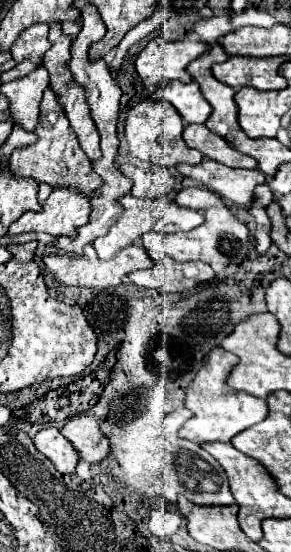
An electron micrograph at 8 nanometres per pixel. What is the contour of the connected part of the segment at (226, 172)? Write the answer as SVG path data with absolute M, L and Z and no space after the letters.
M204 159L198 165L182 163L176 165L176 169L196 183L214 189L222 199L230 199L244 207L254 201L256 185L264 183L264 173L260 169L236 169L212 159Z

